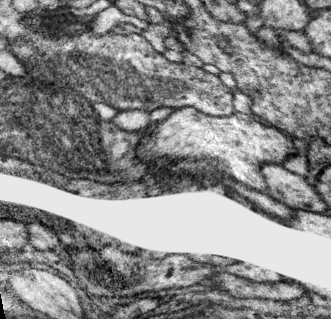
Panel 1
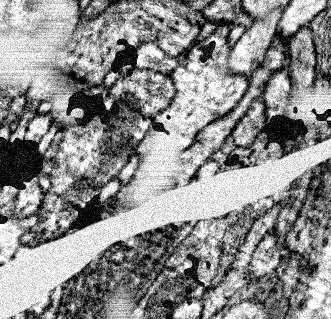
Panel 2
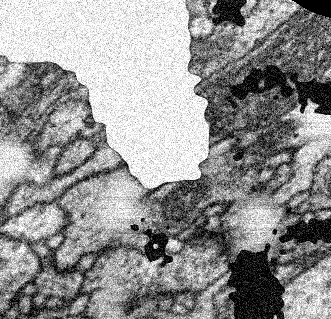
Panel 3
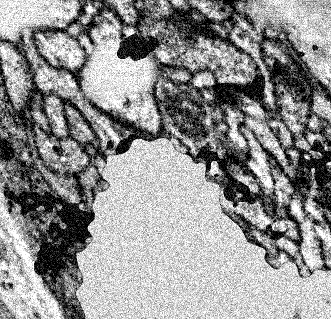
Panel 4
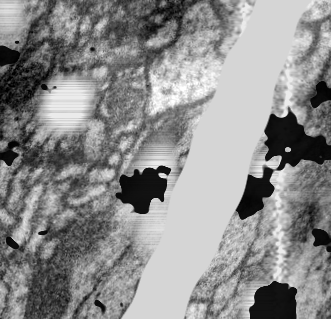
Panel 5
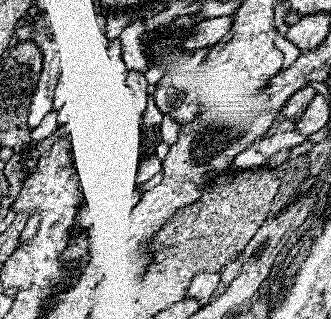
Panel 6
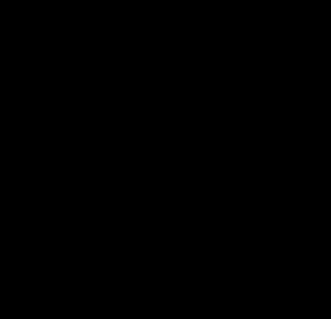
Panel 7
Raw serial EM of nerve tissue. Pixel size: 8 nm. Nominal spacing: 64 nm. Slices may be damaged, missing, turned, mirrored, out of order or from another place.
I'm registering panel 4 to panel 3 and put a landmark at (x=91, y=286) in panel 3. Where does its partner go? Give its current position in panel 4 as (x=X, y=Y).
(x=139, y=15)

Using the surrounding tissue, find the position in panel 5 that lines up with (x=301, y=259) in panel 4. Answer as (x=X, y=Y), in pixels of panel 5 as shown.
(x=6, y=257)

